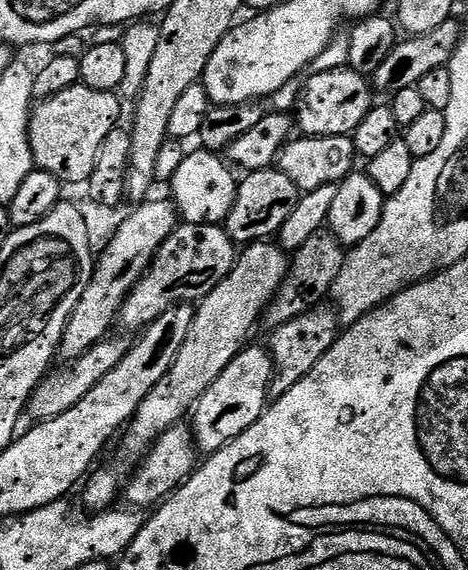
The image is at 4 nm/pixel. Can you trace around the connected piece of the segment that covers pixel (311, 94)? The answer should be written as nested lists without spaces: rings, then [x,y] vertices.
[[[350,66],[337,67],[335,70],[321,72],[313,76],[303,88],[297,105],[297,126],[309,138],[325,136],[351,136],[365,120],[373,105],[373,86],[368,75],[358,74]]]

